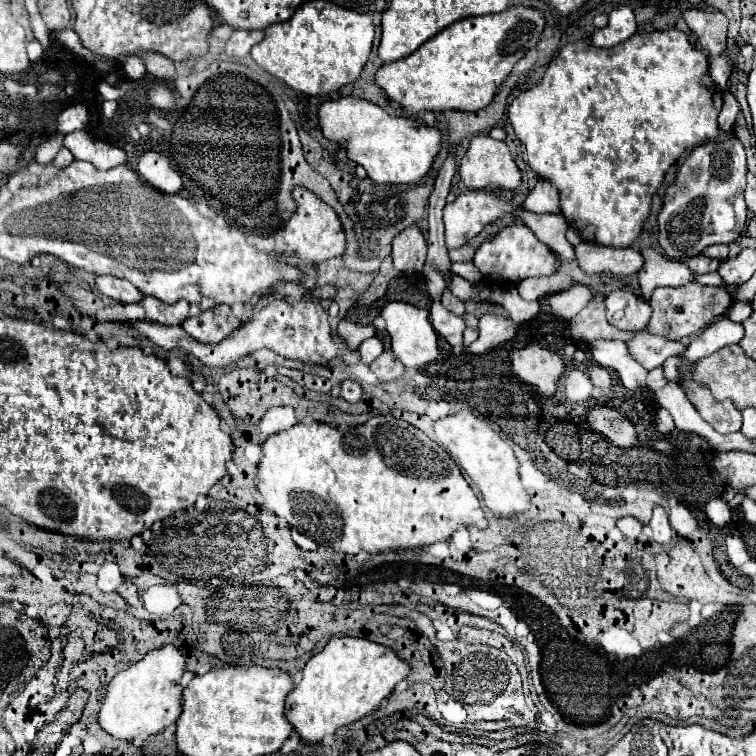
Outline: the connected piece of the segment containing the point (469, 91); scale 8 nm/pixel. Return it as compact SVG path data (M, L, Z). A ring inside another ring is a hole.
M509 6L499 14L459 20L427 40L413 56L383 64L375 74L375 82L391 100L411 112L449 108L475 112L493 100L513 66L537 44L543 28L543 12L531 6Z

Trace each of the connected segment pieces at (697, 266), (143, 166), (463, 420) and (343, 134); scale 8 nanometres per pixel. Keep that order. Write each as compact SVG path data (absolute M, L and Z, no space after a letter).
M694 256L692 258L682 258L678 262L686 265L695 273L705 274L716 272L719 268L720 261L717 259L707 258L706 256Z
M149 150L139 158L137 172L143 180L161 192L175 194L181 190L181 176L169 166L169 160L155 150Z
M463 410L437 420L433 428L437 442L453 456L455 464L465 470L465 474L471 478L471 482L466 479L468 484L487 508L501 516L513 516L533 506L531 496L521 482L521 474L517 472L517 458L513 448L489 422L475 416L473 412Z
M353 96L323 102L319 120L323 134L329 140L341 142L343 148L347 148L347 158L361 164L367 176L377 184L409 186L421 182L433 168L433 160L443 144L439 128L429 128L411 118L389 116L381 106Z

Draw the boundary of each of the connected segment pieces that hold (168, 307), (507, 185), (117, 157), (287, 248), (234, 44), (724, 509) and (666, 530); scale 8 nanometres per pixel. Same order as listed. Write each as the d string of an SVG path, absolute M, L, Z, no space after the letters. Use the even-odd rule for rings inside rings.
M145 296L139 306L145 308L145 316L149 322L163 326L175 326L189 316L189 302L183 300L179 300L177 304L165 304L153 296Z
M475 136L471 140L469 150L465 152L465 156L461 158L461 164L459 164L459 176L461 176L461 182L469 190L485 190L485 192L515 190L521 184L521 170L513 162L507 144L493 140L489 136Z
M77 130L65 136L65 146L77 160L87 160L99 170L109 170L126 162L126 154L115 144L93 140L85 130Z
M295 186L291 190L291 198L295 200L297 210L291 214L289 222L283 228L279 228L279 232L273 234L275 252L281 256L293 256L305 262L325 262L329 258L341 256L345 250L345 232L341 228L341 222L335 210L303 186ZM327 248L329 248L329 258L327 258Z
M235 30L227 40L227 54L241 58L247 56L249 50L263 40L263 30Z
M715 497L705 505L705 514L707 519L715 526L722 528L733 522L733 511L728 508L728 504L721 500L721 497Z
M663 506L653 508L653 516L651 516L649 526L651 526L657 542L667 544L671 540L671 526L669 526L669 518L667 518L667 512Z

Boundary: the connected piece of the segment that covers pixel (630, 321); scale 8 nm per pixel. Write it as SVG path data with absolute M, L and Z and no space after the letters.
M615 290L605 300L607 320L619 330L643 330L651 320L651 306L631 290Z

